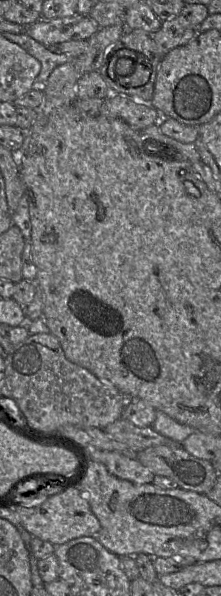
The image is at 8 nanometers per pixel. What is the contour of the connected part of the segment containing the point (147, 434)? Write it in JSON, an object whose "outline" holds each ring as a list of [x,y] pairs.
{"outline":[[[125,418],[116,420],[103,430],[115,440],[126,444],[132,453],[139,453],[152,446],[177,443],[156,432],[151,426],[138,427]]]}

